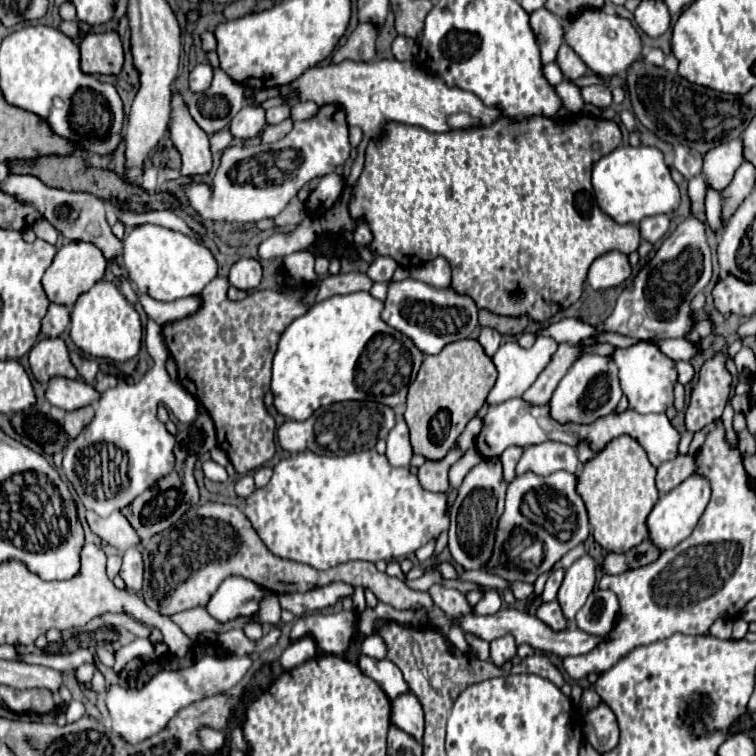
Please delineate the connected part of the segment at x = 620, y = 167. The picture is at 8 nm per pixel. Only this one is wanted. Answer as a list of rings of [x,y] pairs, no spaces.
[[[619,146],[611,154],[603,156],[595,166],[593,166],[593,192],[597,198],[599,208],[609,214],[615,222],[619,224],[639,224],[639,220],[647,216],[657,216],[657,214],[669,214],[677,210],[679,206],[679,188],[673,182],[669,168],[663,160],[663,154],[655,146]]]

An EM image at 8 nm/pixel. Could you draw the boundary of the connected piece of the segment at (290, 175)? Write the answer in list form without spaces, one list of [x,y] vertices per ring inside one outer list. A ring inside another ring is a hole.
[[[325,104],[309,120],[293,120],[293,130],[279,142],[267,146],[229,146],[221,156],[221,164],[213,178],[213,188],[205,184],[189,184],[187,198],[191,206],[207,220],[227,222],[259,222],[277,216],[297,192],[317,176],[335,172],[351,154],[349,126],[343,106]],[[283,150],[295,150],[293,160],[279,160]]]

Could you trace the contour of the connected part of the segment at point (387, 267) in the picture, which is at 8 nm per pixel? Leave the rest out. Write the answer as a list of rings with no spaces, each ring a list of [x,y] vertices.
[[[375,256],[367,270],[367,276],[373,282],[389,282],[395,270],[397,270],[397,262],[391,256]]]

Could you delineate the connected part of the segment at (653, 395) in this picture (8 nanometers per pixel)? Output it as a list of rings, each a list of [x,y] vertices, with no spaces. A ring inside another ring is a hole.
[[[639,342],[631,348],[617,348],[615,354],[611,354],[613,364],[619,370],[619,380],[623,394],[629,398],[629,408],[635,408],[641,414],[651,412],[665,412],[667,406],[673,404],[673,384],[677,382],[677,372],[673,370],[673,360],[669,360],[665,354],[657,350],[657,346],[649,342]]]

